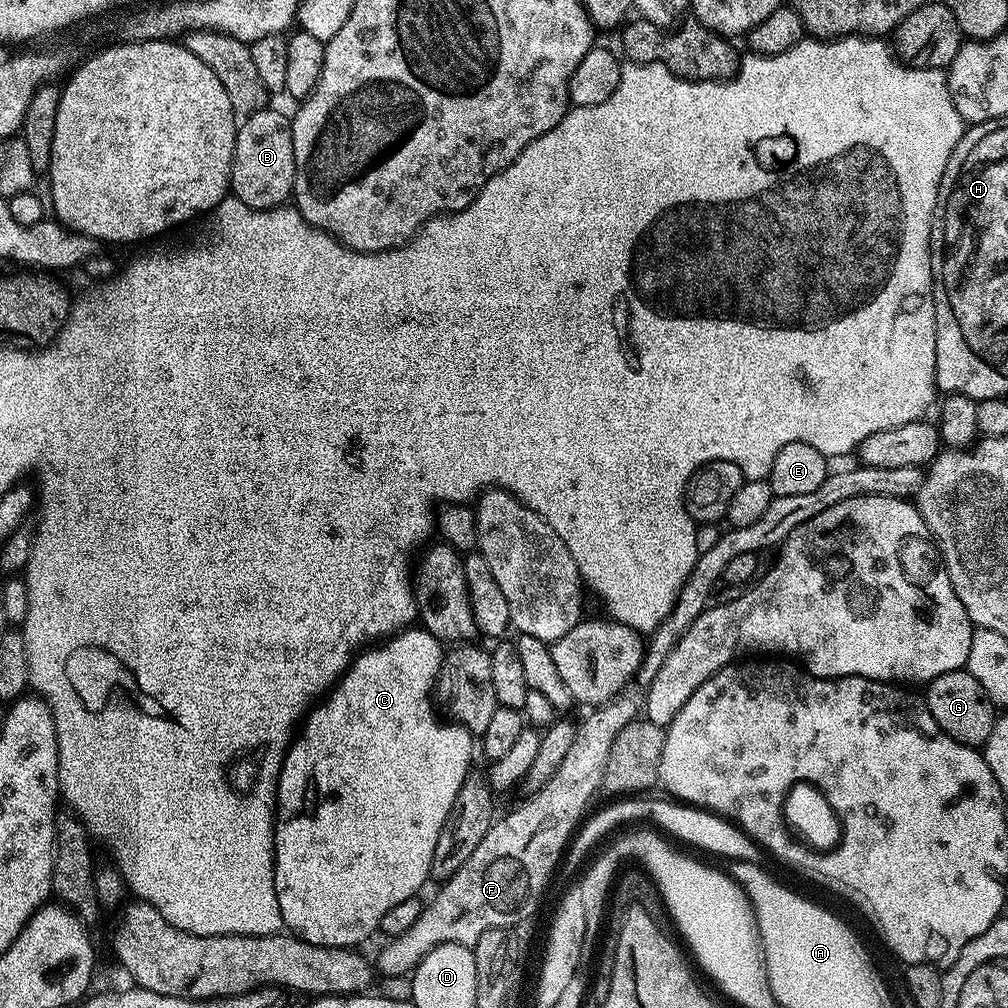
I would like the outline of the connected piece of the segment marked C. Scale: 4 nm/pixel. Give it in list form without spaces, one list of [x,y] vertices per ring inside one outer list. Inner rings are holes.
[[[409,626],[397,632],[396,635],[387,637],[383,642],[376,642],[371,646],[365,647],[357,655],[356,659],[352,661],[351,666],[347,668],[343,676],[336,681],[331,691],[305,715],[302,723],[299,725],[298,731],[295,733],[292,743],[288,746],[288,753],[284,755],[284,761],[280,767],[280,777],[276,783],[276,803],[274,805],[274,815],[276,817],[276,833],[274,834],[274,850],[276,851],[274,854],[274,890],[278,898],[278,910],[282,910],[284,928],[289,933],[299,936],[301,940],[305,940],[311,944],[322,944],[325,946],[360,946],[360,943],[367,936],[377,935],[380,926],[380,916],[386,914],[386,910],[391,910],[392,907],[398,906],[398,902],[403,902],[406,898],[417,895],[421,891],[419,888],[424,883],[429,883],[432,874],[430,862],[434,859],[434,845],[438,842],[438,834],[442,834],[442,826],[446,822],[446,814],[450,814],[450,806],[454,806],[454,797],[458,795],[458,786],[462,786],[462,782],[467,778],[470,769],[473,767],[472,744],[474,748],[474,737],[472,733],[467,732],[460,724],[453,724],[451,722],[440,724],[441,717],[434,707],[434,685],[436,683],[436,675],[440,669],[440,659],[444,657],[444,653],[445,649],[442,647],[441,641],[437,640],[435,636],[430,635],[422,626]]]

